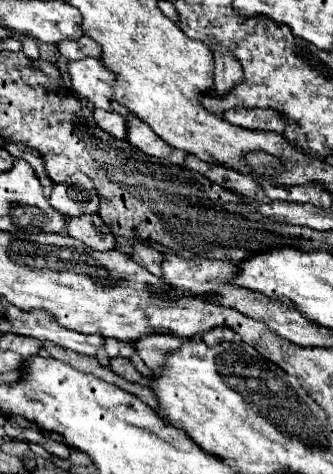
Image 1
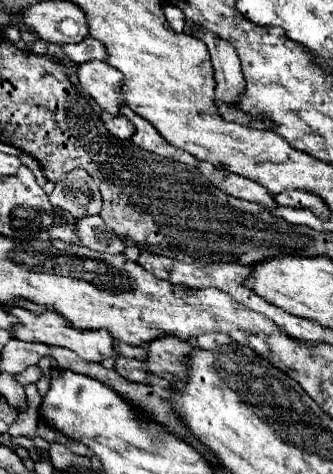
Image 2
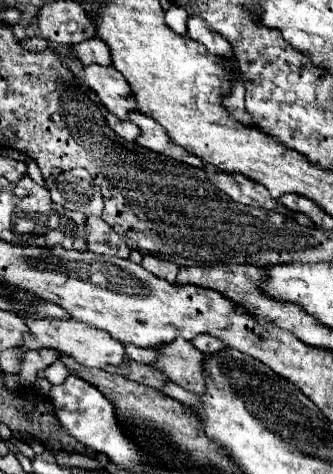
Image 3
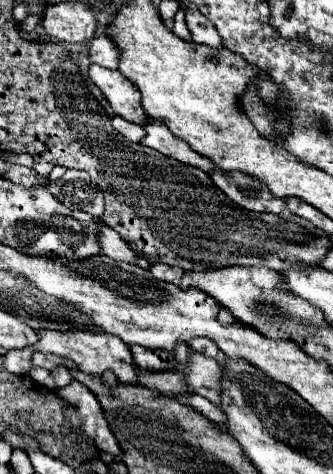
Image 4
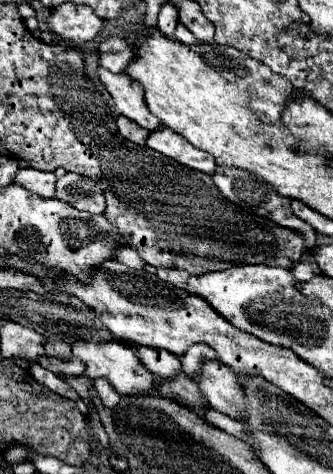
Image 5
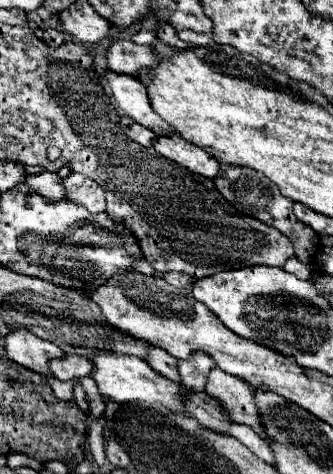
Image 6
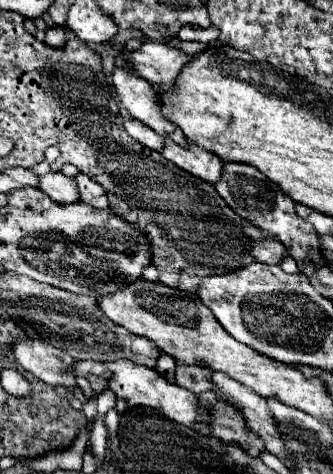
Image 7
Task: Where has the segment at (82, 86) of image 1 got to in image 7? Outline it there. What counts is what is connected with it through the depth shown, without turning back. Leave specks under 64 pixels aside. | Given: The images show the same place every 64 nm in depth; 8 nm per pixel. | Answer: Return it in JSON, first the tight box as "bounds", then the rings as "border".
{"bounds":[112,70,186,144],"border":[[[114,70],[112,84],[120,102],[132,114],[132,118],[140,120],[142,124],[148,124],[166,140],[186,144],[186,138],[180,132],[180,128],[168,122],[164,116],[160,116],[156,90],[144,78],[134,76],[130,70]]]}

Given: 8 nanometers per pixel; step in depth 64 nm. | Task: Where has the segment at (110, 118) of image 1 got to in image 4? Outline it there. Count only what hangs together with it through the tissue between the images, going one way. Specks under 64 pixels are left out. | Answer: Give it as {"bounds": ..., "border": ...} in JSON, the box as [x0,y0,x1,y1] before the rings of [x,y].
{"bounds":[112,116,144,142],"border":[[[114,116],[112,118],[112,126],[118,134],[122,134],[126,140],[130,142],[140,142],[144,138],[144,128],[140,124],[132,124],[132,122],[126,122],[124,118],[120,116]]]}

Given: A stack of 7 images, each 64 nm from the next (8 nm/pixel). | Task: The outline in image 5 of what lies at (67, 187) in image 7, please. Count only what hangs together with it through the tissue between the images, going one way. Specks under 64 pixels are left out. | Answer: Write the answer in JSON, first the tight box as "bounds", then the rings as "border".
{"bounds":[14,168,56,196],"border":[[[20,168],[16,172],[14,182],[38,196],[54,196],[56,176],[52,172],[38,172],[34,168]]]}

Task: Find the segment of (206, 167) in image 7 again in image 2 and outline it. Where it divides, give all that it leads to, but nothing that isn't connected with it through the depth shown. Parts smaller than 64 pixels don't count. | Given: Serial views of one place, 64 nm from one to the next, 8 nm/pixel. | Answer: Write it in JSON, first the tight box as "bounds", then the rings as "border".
{"bounds":[124,108,196,164],"border":[[[124,108],[124,116],[134,124],[134,128],[136,128],[136,132],[132,134],[132,142],[138,146],[138,148],[142,148],[142,150],[146,150],[146,152],[152,152],[152,154],[158,154],[158,156],[164,156],[164,158],[170,158],[170,160],[176,160],[176,162],[184,162],[184,164],[196,164],[196,158],[192,156],[192,154],[188,154],[188,152],[184,152],[184,150],[178,150],[178,148],[174,148],[172,144],[168,144],[158,132],[156,132],[156,128],[148,122],[148,120],[144,120],[144,118],[140,118],[138,114],[134,114],[132,110],[128,110],[128,108]]]}

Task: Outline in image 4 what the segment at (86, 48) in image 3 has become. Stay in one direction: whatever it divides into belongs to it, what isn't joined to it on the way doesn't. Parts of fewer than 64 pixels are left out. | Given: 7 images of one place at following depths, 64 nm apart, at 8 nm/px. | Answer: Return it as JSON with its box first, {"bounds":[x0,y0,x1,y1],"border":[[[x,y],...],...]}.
{"bounds":[86,36,118,70],"border":[[[106,36],[92,38],[86,46],[88,46],[88,60],[90,62],[100,64],[104,68],[116,70],[116,66],[118,66],[118,52],[114,50],[114,44],[110,42],[110,38],[106,38]]]}

